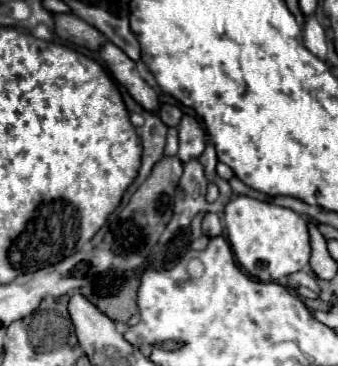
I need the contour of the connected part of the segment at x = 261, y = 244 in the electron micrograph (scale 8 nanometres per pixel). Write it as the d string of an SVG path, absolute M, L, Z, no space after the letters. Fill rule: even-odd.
M239 195L225 207L225 225L235 259L259 281L279 281L281 277L297 273L309 265L311 245L307 219L291 209Z

